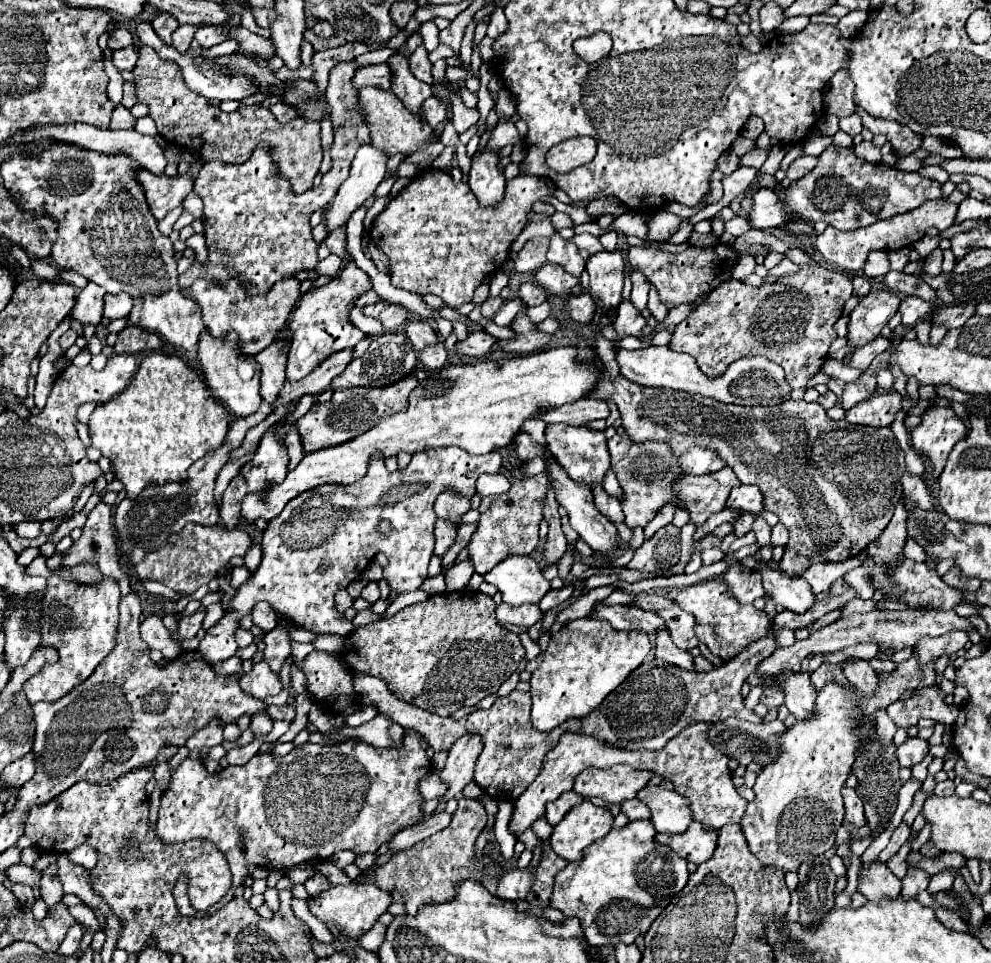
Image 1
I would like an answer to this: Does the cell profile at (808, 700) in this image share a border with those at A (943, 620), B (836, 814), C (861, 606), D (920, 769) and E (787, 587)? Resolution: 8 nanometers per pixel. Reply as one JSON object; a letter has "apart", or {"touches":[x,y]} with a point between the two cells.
{"A":{"touches":[783,670]},"B":{"touches":[811,708]},"C":"apart","D":"apart","E":"apart"}

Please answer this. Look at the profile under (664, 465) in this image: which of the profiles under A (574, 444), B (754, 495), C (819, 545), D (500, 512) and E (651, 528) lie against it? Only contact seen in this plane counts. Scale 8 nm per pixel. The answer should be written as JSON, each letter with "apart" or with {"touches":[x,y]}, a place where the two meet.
{"A":{"touches":[609,453]},"B":"apart","C":{"touches":[652,441]},"D":"apart","E":{"touches":[651,519]}}

